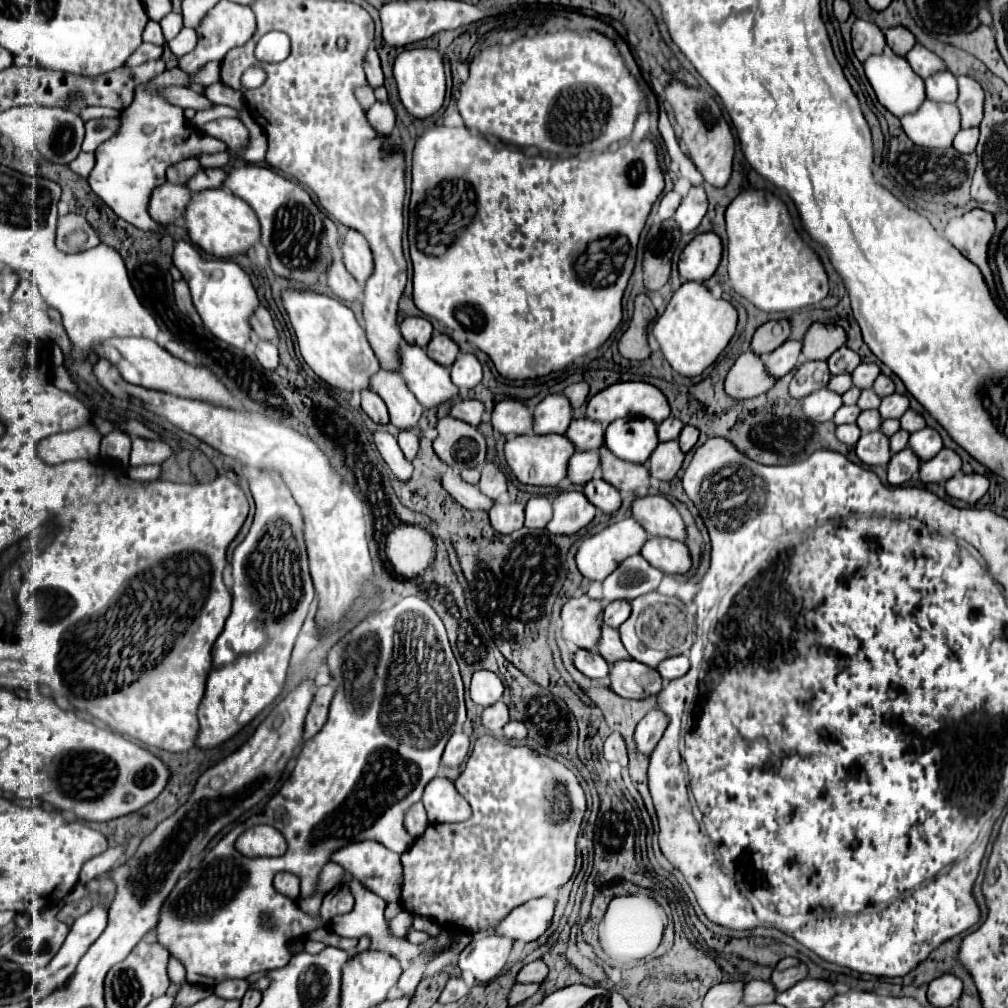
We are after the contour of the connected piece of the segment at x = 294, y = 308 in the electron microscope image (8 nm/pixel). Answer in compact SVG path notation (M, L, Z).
M284 289L282 303L294 327L300 353L310 369L332 387L344 391L366 389L370 375L374 375L380 365L354 313L340 299L332 299L312 289Z

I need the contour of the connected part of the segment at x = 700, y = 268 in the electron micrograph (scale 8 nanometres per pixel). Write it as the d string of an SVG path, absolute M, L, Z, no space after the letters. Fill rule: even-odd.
M716 233L696 235L682 251L678 273L684 281L706 281L722 259L722 243Z

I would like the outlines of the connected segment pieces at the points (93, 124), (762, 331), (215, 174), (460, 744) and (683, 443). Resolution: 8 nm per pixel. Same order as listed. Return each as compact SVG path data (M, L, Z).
M120 117L88 121L86 123L86 137L84 137L84 143L82 143L82 151L96 151L98 145L102 145L114 133L118 133L118 127L120 127Z
M782 319L782 323L780 321L768 321L756 329L752 343L750 343L750 351L758 353L760 357L768 355L776 347L780 347L788 339L788 335L790 335L790 325L786 319Z
M200 167L198 175L192 175L190 183L186 183L186 187L188 187L190 193L202 191L202 189L214 189L214 187L222 185L224 177L226 177L224 169L204 169L204 167Z
M456 731L456 733L450 737L450 741L448 741L446 749L444 749L442 763L444 763L446 767L460 767L462 761L466 759L466 755L468 755L468 747L470 747L468 737L466 737L462 731Z
M686 425L686 427L682 429L680 437L678 437L680 449L682 449L684 453L688 453L688 451L696 445L696 441L698 441L698 429L694 429L692 425Z

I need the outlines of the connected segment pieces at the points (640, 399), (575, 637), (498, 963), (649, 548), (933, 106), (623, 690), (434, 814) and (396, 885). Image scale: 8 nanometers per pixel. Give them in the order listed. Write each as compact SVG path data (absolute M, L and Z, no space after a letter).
M628 381L628 383L610 385L604 391L596 393L588 401L588 407L586 407L586 417L592 419L592 421L598 421L602 425L610 425L612 421L622 419L622 417L646 417L646 419L652 419L658 425L664 419L668 419L668 415L670 415L670 407L668 407L666 397L654 385L642 383L642 381L640 383Z
M582 595L570 599L562 607L562 637L574 645L596 651L596 641L600 635L600 615L602 605L598 599Z
M478 933L458 957L458 967L462 973L470 973L476 983L484 985L500 975L508 961L512 943L514 941L508 937Z
M648 537L642 557L664 573L686 573L692 565L686 545L666 537Z
M924 99L914 113L906 113L900 123L914 145L930 149L950 147L954 135L960 131L958 107L954 103L938 103L930 99Z
M634 659L616 661L610 667L610 689L626 699L644 699L660 693L662 677L656 669Z
M436 777L426 785L422 803L430 823L458 823L470 817L470 805L458 795L454 783L444 777Z
M360 841L352 843L350 847L342 847L330 855L330 861L344 867L344 871L352 873L362 885L366 885L370 891L380 895L386 903L398 903L400 901L400 887L402 887L402 865L400 857L388 849L384 849L376 841Z

